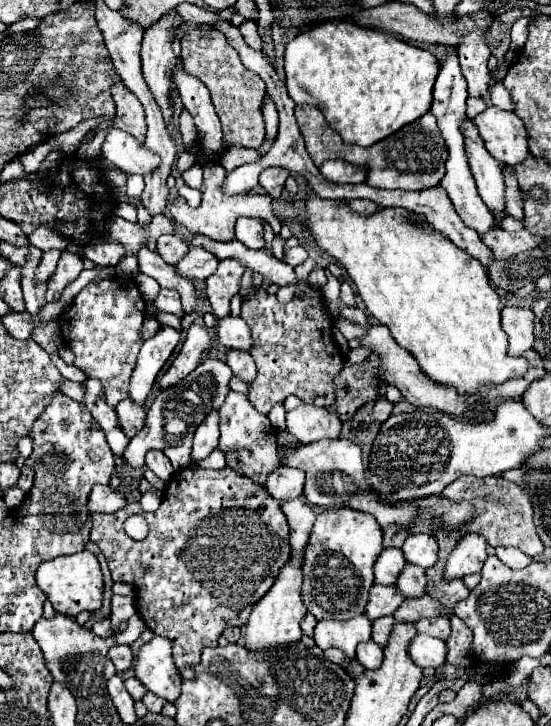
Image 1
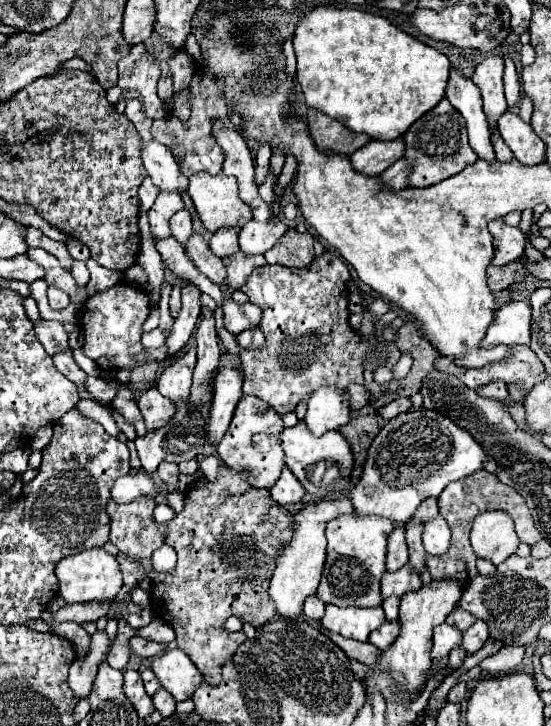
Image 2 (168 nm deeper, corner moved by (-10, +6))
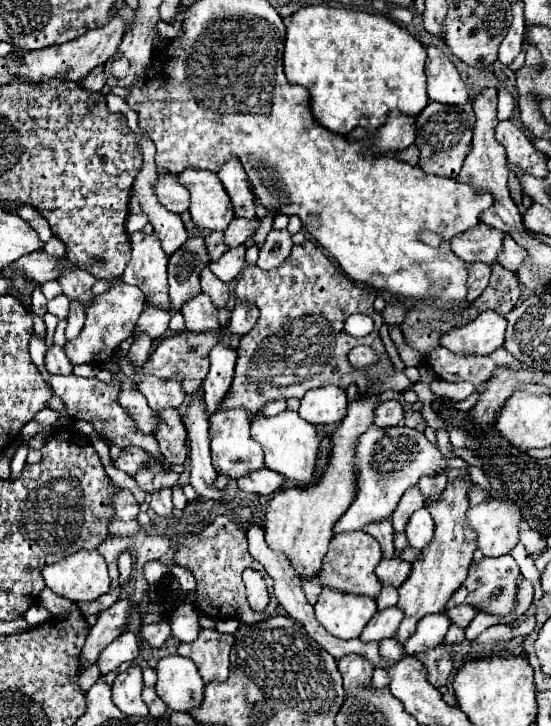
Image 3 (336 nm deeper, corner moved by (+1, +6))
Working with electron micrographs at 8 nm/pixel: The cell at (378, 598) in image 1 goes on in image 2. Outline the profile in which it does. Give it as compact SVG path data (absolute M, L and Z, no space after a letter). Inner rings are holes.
M405 564L395 572L385 572L381 578L383 598L403 596L409 590L419 590L419 588L421 588L421 576L411 568L411 564Z

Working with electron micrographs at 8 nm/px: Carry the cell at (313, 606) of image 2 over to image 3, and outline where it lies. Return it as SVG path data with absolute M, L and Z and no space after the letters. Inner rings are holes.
M318 578L304 582L304 584L302 584L302 588L304 588L306 600L308 600L310 604L314 604L314 602L316 602L316 598L318 598L318 594L320 594L320 590L322 590L322 588L320 588L320 584L318 584Z

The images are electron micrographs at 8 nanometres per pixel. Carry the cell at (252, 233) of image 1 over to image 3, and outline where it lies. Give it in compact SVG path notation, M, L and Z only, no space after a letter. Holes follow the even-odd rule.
M246 246L232 248L218 262L212 262L210 268L222 282L234 282L246 264L244 254L246 254Z

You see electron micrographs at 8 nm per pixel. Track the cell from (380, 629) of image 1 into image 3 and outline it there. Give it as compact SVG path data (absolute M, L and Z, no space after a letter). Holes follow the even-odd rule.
M382 586L382 592L380 592L380 596L376 598L376 604L378 604L380 610L384 610L384 608L396 606L396 600L398 600L396 588L394 588L394 586Z

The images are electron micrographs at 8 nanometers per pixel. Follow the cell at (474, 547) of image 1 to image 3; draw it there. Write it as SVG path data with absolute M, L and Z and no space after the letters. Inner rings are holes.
M492 498L466 512L466 524L476 532L476 546L484 556L496 558L508 554L518 544L520 510L514 502Z

